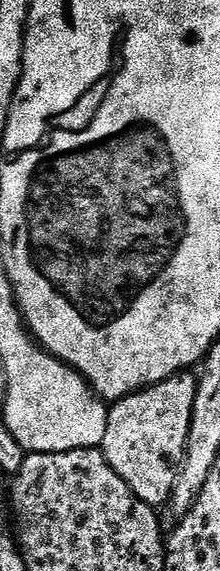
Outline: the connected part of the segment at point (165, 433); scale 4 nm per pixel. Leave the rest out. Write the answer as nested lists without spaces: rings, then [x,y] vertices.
[[[186,370],[169,376],[158,384],[150,384],[139,392],[132,392],[109,408],[107,432],[103,434],[103,442],[99,445],[101,453],[107,458],[111,470],[115,470],[115,474],[119,474],[119,478],[123,478],[123,482],[127,482],[127,486],[131,486],[133,493],[143,502],[154,506],[164,505],[173,492],[177,470],[185,456],[196,393],[197,376]]]

